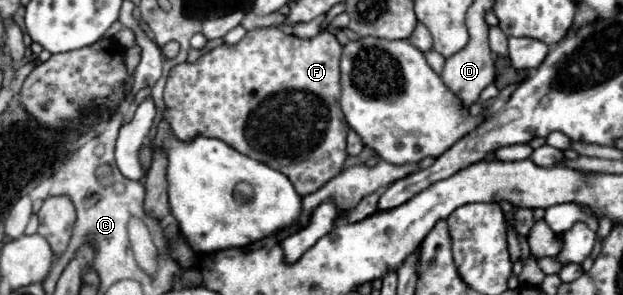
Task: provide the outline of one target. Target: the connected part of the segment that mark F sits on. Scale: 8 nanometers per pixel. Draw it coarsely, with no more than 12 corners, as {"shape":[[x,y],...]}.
{"shape":[[253,28],[167,78],[177,138],[307,196],[339,174],[341,44]]}

